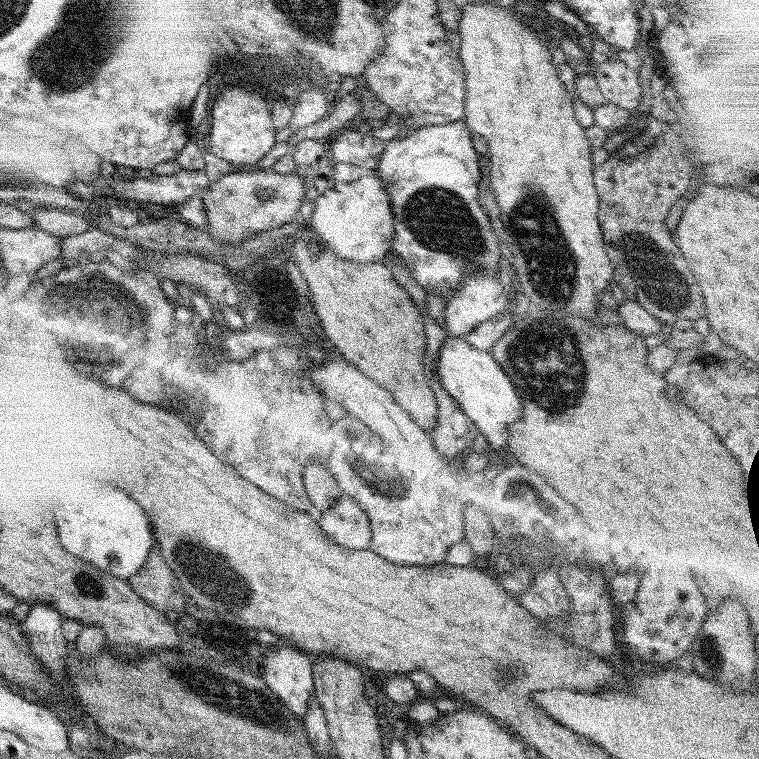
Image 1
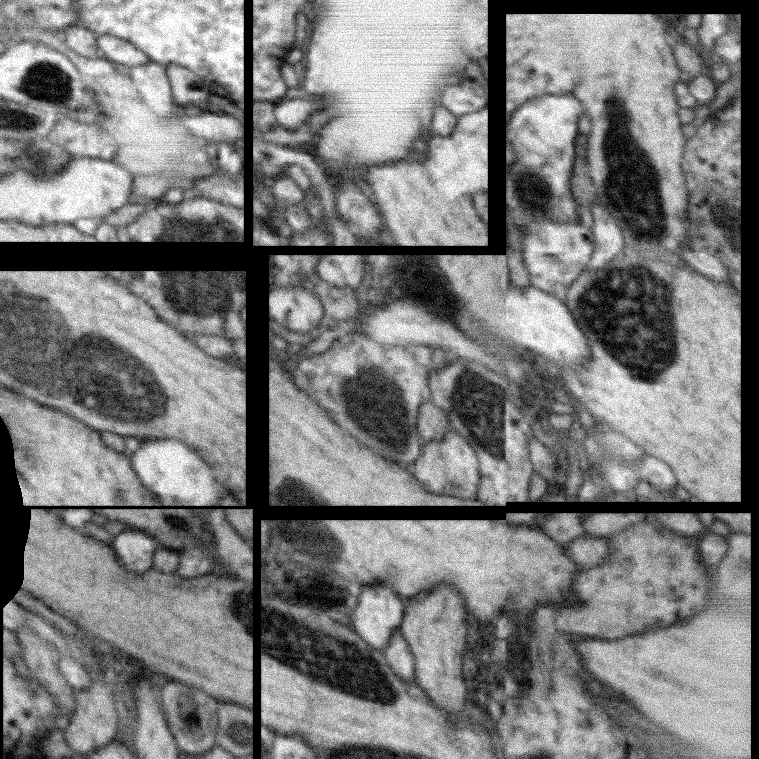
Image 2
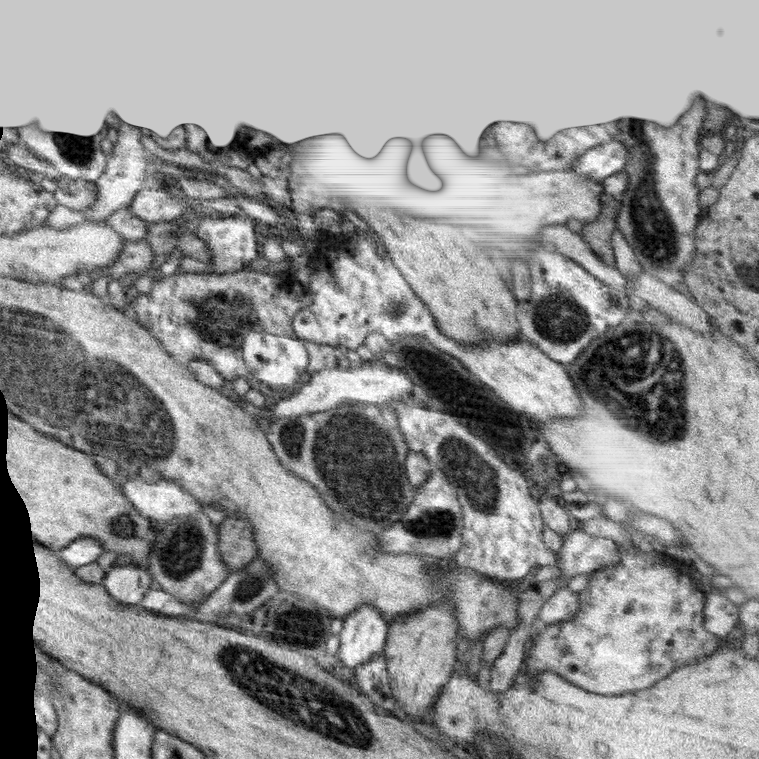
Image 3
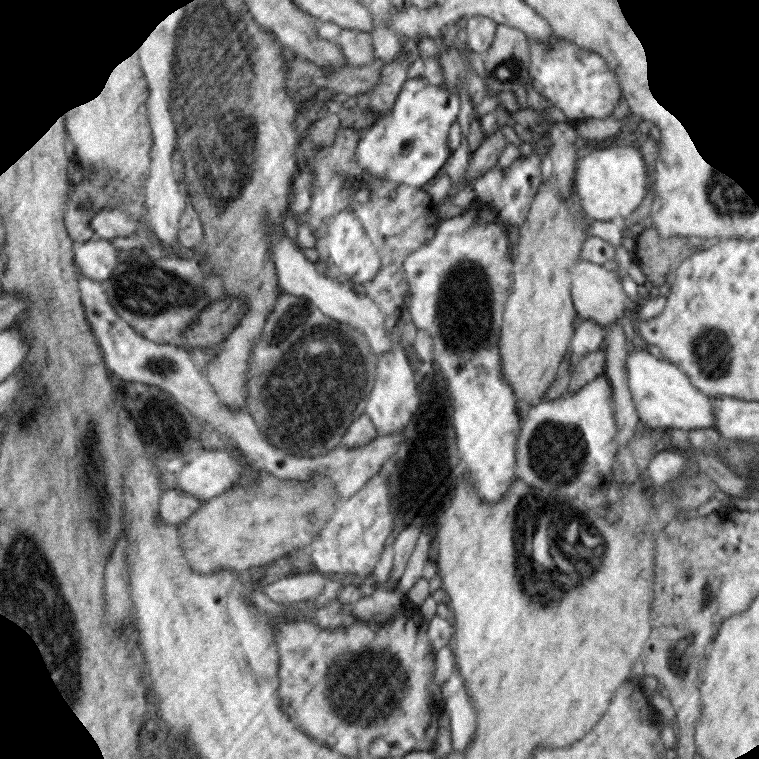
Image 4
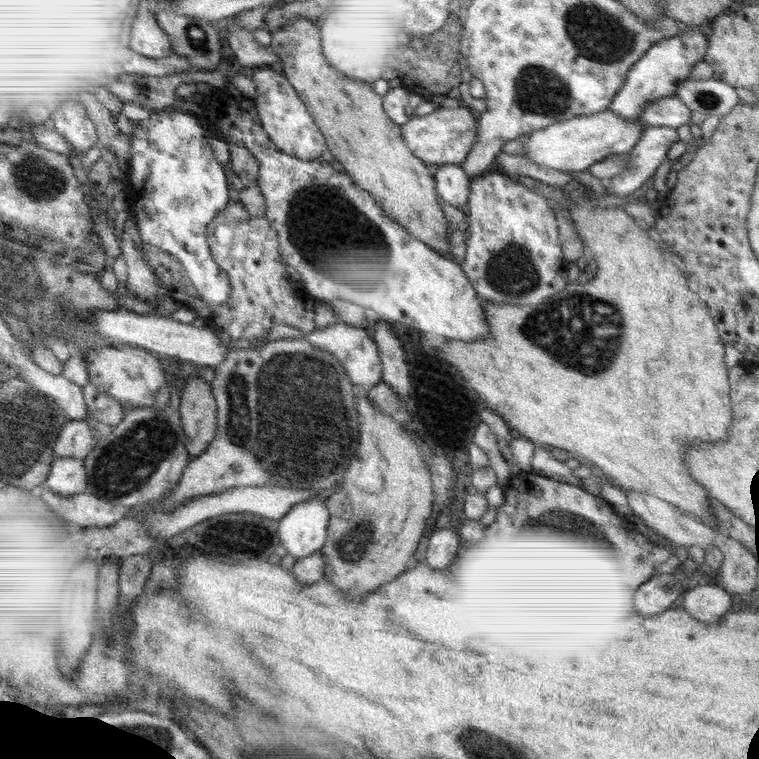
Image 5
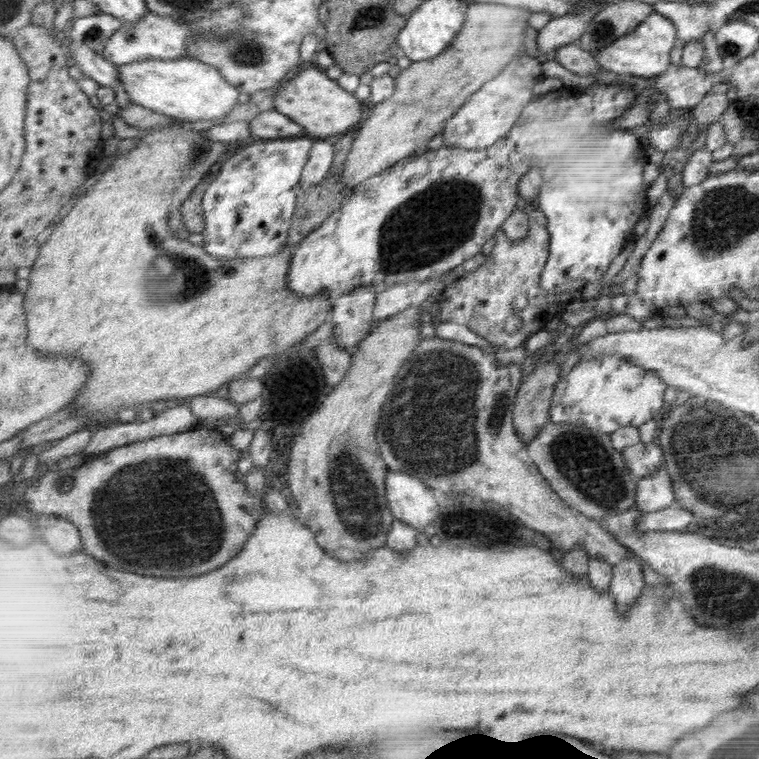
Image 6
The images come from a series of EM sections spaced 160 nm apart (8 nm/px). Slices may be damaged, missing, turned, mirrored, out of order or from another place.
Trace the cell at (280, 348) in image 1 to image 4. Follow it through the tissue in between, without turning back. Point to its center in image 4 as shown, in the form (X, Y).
(309, 378)

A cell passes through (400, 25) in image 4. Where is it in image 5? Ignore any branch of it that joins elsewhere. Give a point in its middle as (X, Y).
(224, 1)

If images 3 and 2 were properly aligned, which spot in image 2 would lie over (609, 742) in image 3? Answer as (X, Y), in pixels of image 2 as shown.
(613, 680)

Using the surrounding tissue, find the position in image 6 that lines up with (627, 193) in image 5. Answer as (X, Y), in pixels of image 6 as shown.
(143, 139)

